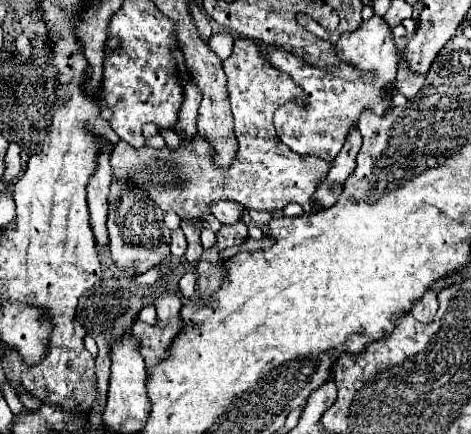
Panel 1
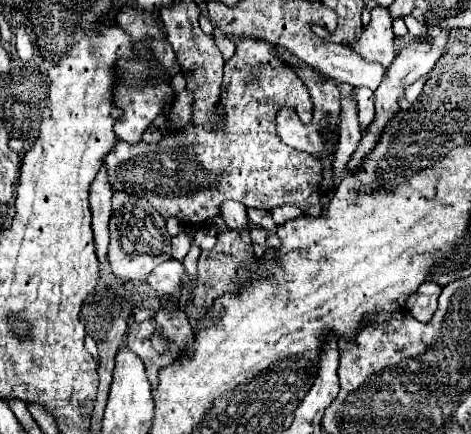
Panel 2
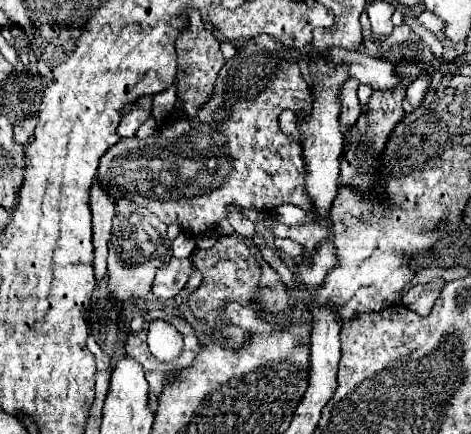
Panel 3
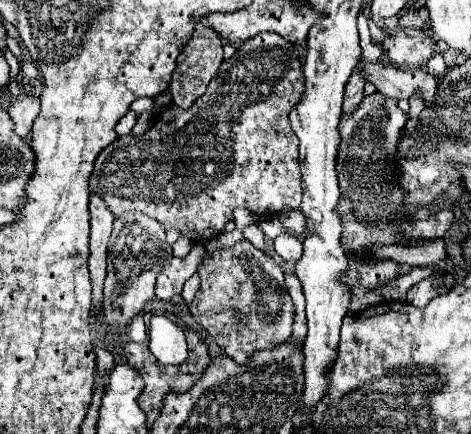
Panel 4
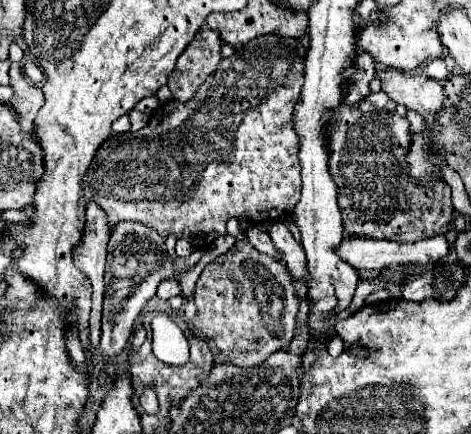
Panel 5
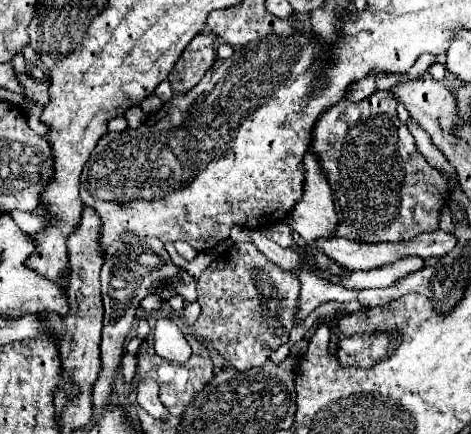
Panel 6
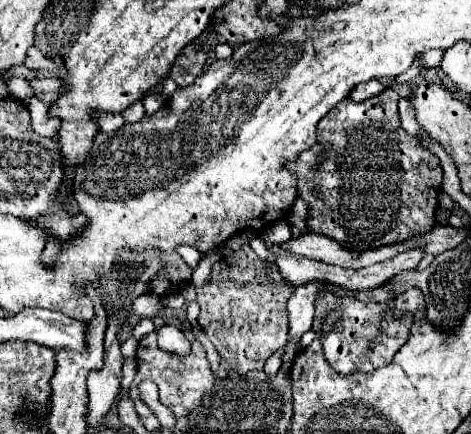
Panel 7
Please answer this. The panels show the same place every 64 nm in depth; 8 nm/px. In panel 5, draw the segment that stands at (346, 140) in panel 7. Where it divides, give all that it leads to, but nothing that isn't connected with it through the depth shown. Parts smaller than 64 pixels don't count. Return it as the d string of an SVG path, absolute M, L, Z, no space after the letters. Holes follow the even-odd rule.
M376 92L376 94L368 94L364 100L360 100L358 104L340 104L340 108L336 108L336 112L332 114L332 124L328 124L328 168L330 168L330 176L338 186L338 204L342 210L342 220L344 220L344 230L350 232L356 238L372 238L372 240L394 240L394 242L416 242L428 236L436 236L436 234L444 234L448 222L452 220L452 202L450 202L450 186L442 180L442 178L434 178L432 186L424 186L416 180L412 180L410 176L410 166L406 162L406 156L410 152L410 144L412 144L412 134L408 128L406 118L400 118L396 112L396 102L392 98L388 98L386 92Z

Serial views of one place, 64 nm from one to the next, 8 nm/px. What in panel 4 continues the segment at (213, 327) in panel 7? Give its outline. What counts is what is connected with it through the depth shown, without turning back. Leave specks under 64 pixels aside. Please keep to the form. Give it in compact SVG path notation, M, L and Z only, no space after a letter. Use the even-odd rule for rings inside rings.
M248 240L204 256L200 266L200 288L190 304L190 312L214 342L236 364L248 364L252 352L276 348L290 340L294 322L294 304L284 282L284 268L268 254L254 248Z

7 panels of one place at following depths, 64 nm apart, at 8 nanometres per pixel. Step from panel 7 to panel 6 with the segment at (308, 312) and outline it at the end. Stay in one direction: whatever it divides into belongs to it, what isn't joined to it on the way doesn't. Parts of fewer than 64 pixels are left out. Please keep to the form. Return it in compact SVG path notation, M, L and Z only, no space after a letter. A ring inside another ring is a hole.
M302 272L298 276L302 282L300 288L300 300L298 300L298 310L294 316L294 326L304 324L304 320L324 302L352 302L356 300L356 292L348 288L336 288L336 284L328 284L328 280L318 278L314 274Z

